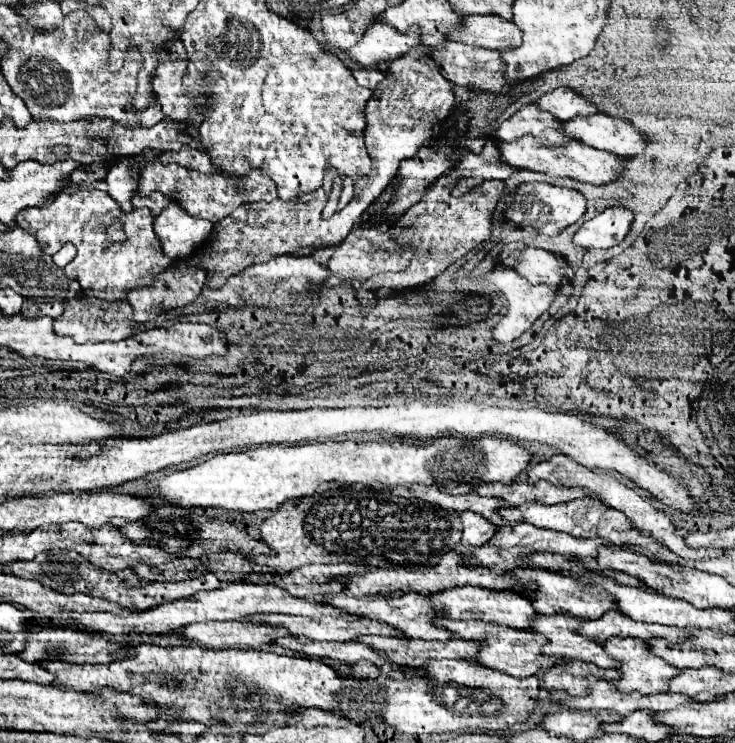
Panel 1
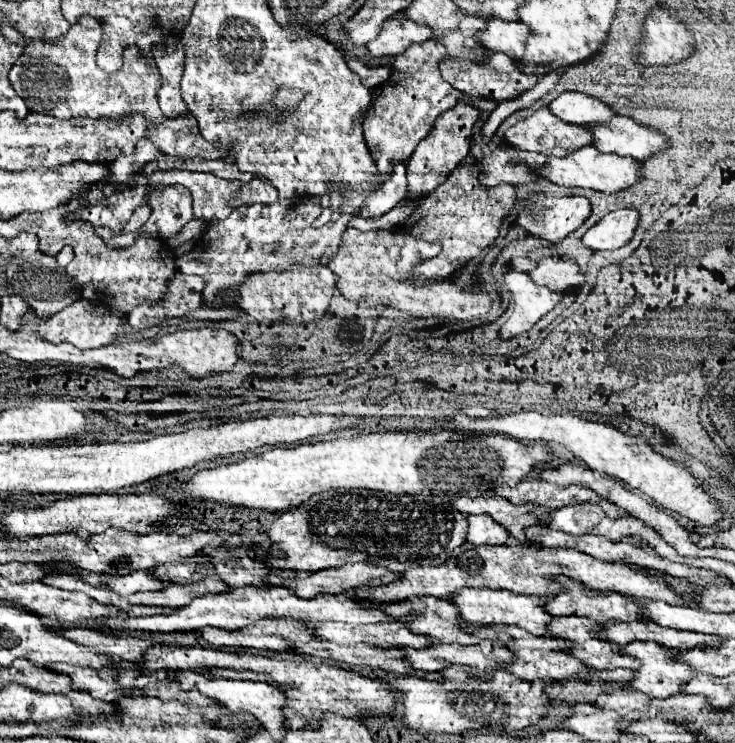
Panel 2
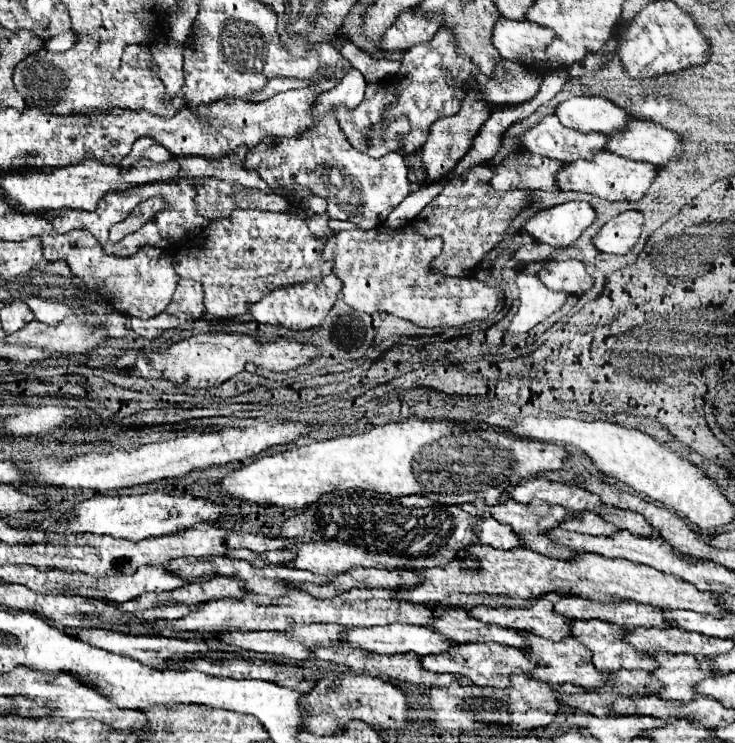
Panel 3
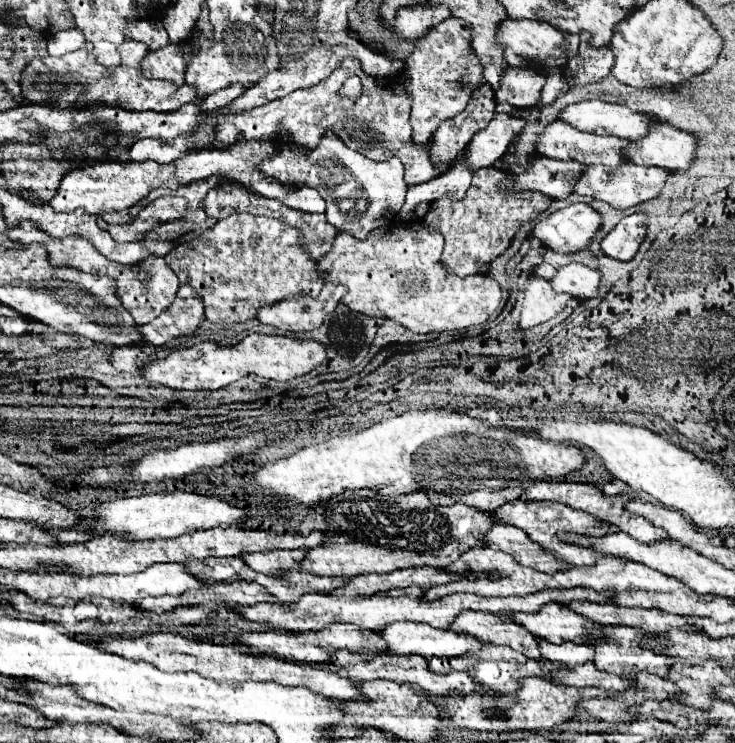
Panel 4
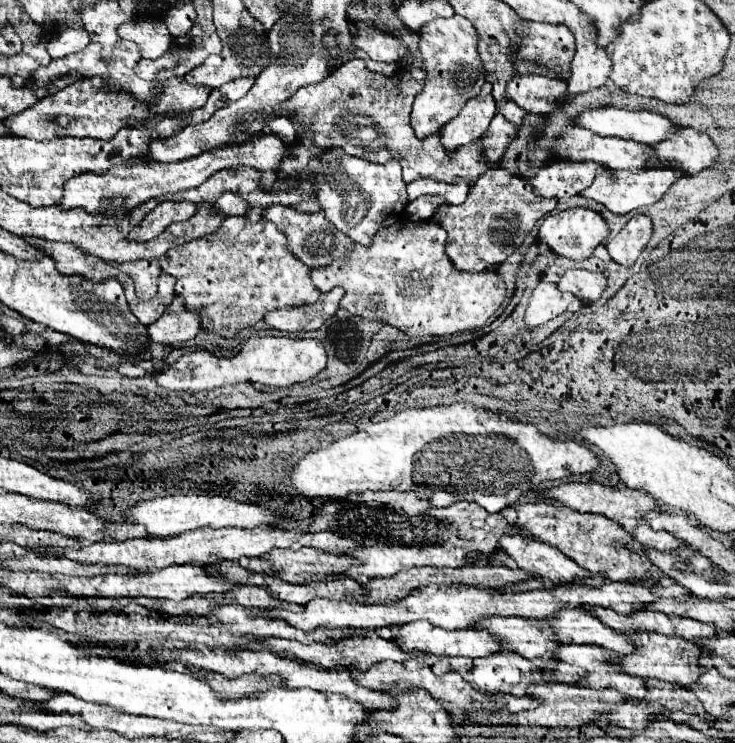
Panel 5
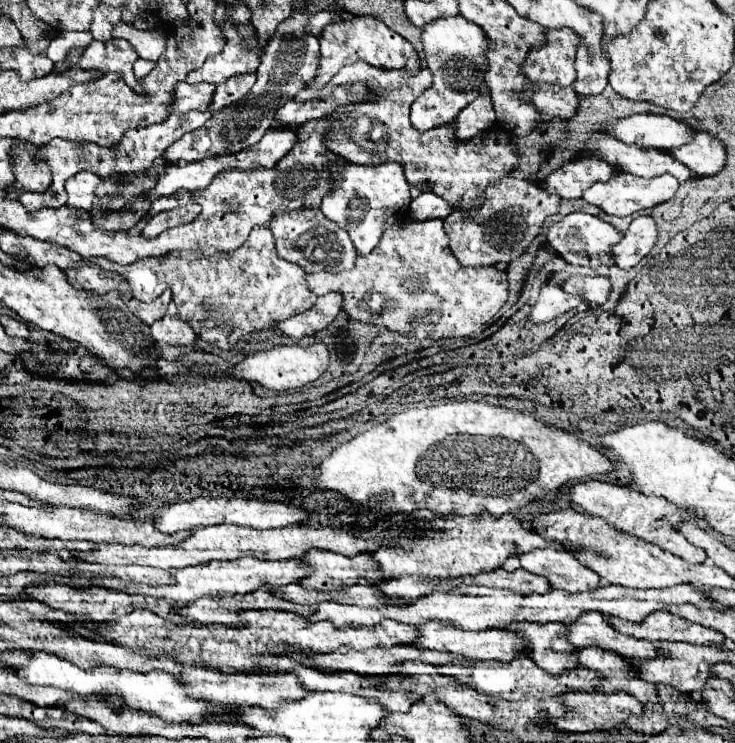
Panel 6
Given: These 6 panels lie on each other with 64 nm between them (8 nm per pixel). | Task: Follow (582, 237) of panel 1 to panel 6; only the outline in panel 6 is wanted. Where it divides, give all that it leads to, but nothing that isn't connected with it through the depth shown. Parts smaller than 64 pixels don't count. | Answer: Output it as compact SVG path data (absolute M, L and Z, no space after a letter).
M638 216L632 220L626 234L612 246L612 258L624 270L634 268L654 246L656 224L650 216Z

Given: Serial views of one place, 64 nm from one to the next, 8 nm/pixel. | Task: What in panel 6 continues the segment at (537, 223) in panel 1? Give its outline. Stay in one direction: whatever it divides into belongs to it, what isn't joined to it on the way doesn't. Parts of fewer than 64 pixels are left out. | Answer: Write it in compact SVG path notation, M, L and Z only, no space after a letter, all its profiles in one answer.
M584 212L566 214L564 218L550 222L548 228L546 228L546 240L548 240L548 244L552 246L552 250L556 254L560 254L568 264L574 264L574 266L592 266L592 268L600 266L598 254L600 252L610 254L610 244L614 244L620 236L622 234L616 232L610 224L606 224L604 220L600 220L598 216L584 214Z

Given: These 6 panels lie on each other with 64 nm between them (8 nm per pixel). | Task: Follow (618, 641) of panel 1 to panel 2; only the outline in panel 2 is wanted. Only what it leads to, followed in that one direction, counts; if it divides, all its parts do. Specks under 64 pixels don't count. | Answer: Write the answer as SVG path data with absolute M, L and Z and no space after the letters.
M630 642L618 646L620 654L628 654L640 662L640 668L634 670L634 678L626 684L630 690L640 690L648 696L666 698L680 692L680 684L692 676L692 668L672 660L672 654L666 652L656 642Z

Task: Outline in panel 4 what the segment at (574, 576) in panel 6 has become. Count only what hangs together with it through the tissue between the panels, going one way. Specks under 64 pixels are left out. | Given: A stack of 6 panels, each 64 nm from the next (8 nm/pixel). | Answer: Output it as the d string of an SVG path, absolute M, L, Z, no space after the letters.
M494 522L492 528L484 534L484 542L508 554L514 554L516 560L520 560L528 568L544 570L548 574L554 574L560 568L568 568L566 562L554 558L552 554L546 554L542 548L536 548L522 530L512 528L508 524Z

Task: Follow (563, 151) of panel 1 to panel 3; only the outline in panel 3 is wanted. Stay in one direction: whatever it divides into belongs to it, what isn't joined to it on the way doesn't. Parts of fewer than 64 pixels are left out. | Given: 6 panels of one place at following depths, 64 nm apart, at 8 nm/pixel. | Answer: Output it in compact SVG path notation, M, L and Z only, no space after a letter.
M594 152L590 160L574 160L566 162L556 172L556 182L560 190L578 190L602 196L606 200L638 200L648 186L652 184L652 178L656 174L654 164L644 164L636 160L626 160L622 156L616 156L612 152Z

